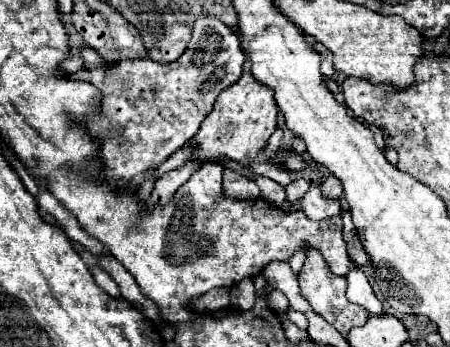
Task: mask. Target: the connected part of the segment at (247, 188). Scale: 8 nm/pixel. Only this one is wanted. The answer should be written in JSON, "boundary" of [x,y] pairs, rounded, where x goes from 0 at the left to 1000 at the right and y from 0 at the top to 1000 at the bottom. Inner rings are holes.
{"boundary":[[[500,487],[496,493],[496,562],[509,573],[571,573],[576,568],[576,539],[567,522],[553,522],[549,510],[531,504],[527,493]]]}

